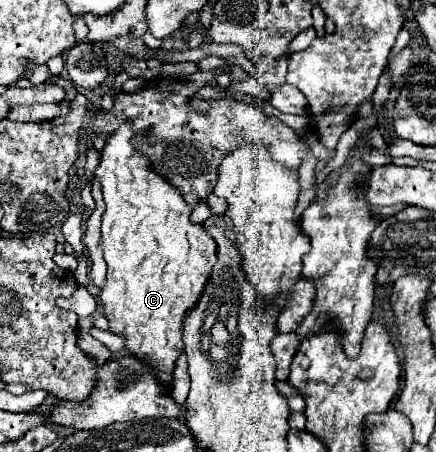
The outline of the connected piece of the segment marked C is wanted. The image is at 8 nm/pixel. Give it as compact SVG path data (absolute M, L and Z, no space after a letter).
M123 122L107 140L101 164L95 170L101 180L101 192L107 206L101 220L101 248L107 262L107 280L99 298L109 320L109 330L127 338L127 352L149 358L157 376L163 382L171 382L177 356L183 350L183 318L185 312L197 304L215 264L215 242L201 224L191 222L193 208L183 198L183 192L153 170L149 156L141 154L131 144L133 138L139 138L137 130L133 130L133 122Z

